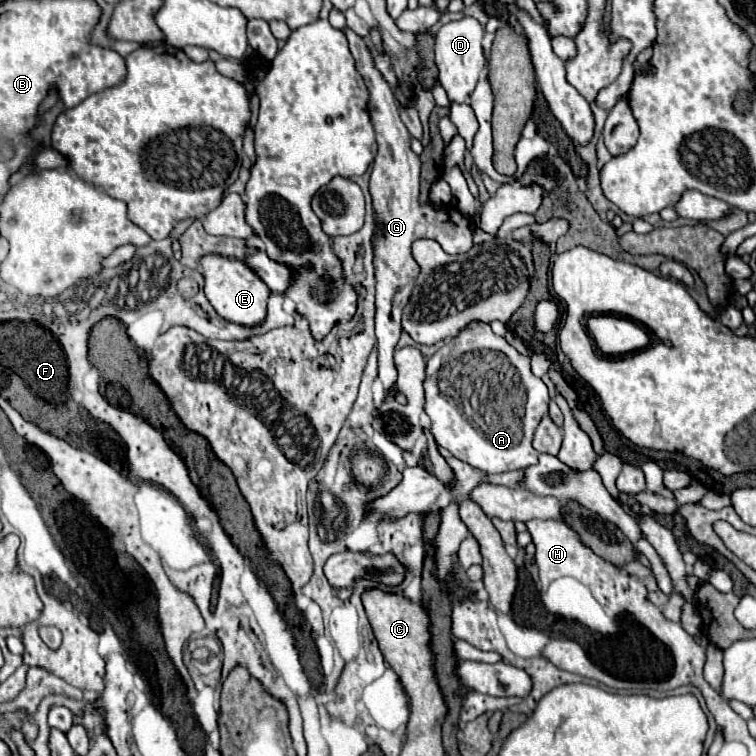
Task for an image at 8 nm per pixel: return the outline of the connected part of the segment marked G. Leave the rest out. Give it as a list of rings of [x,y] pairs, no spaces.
[[[345,31],[351,53],[355,57],[355,65],[359,75],[363,77],[369,89],[369,113],[377,133],[377,157],[371,171],[369,193],[375,209],[375,233],[373,233],[373,265],[375,265],[375,337],[377,337],[377,377],[385,387],[385,395],[389,395],[397,381],[397,369],[393,363],[395,345],[401,335],[401,311],[407,305],[411,291],[415,287],[415,279],[421,273],[421,267],[411,255],[411,243],[415,239],[433,239],[437,241],[445,253],[457,255],[467,253],[473,247],[471,221],[463,217],[459,211],[443,207],[439,211],[433,209],[431,203],[419,203],[419,169],[421,161],[409,147],[409,131],[405,129],[399,109],[393,97],[393,89],[381,77],[381,73],[373,65],[373,57],[369,53],[369,45],[363,37]]]

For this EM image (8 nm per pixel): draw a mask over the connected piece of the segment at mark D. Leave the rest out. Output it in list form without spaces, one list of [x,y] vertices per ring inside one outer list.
[[[461,17],[459,21],[451,21],[443,25],[435,35],[435,63],[439,67],[439,81],[447,91],[449,99],[455,103],[463,103],[469,97],[473,85],[477,85],[479,71],[487,63],[483,57],[481,39],[483,39],[483,27],[473,17]]]

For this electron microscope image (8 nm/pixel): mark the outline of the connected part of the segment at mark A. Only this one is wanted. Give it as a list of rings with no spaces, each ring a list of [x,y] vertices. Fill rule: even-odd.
[[[469,325],[469,329],[463,329],[457,337],[449,339],[445,347],[427,359],[425,413],[431,419],[431,433],[437,445],[445,447],[453,457],[483,473],[527,469],[537,463],[539,453],[533,449],[531,441],[541,417],[547,411],[547,405],[547,387],[531,373],[529,357],[521,355],[503,337],[495,335],[489,325]]]

